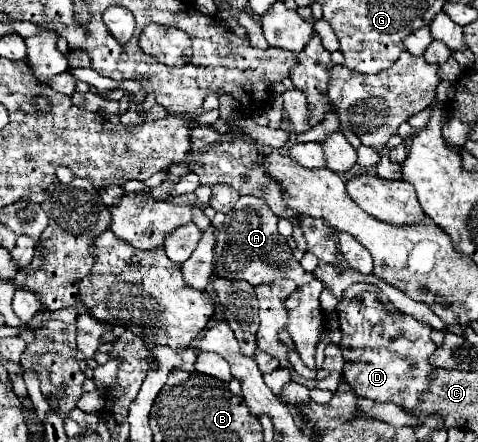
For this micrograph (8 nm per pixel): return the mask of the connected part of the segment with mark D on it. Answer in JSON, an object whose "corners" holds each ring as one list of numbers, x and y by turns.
{"corners":[[369,291,355,299,339,301,337,315,343,333,343,375,353,391,373,401,393,401,409,411,421,405,421,395,431,387,429,375,437,369,431,363,431,355,437,351,437,345,429,337,433,327,397,309,389,311,379,301,379,295]]}

